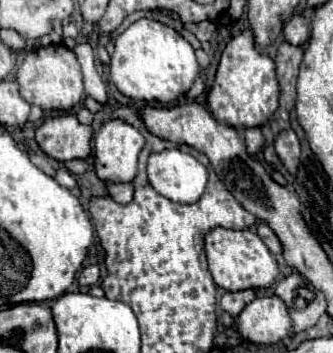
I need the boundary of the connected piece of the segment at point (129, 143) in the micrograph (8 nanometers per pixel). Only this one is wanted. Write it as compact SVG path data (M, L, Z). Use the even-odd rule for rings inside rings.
M123 119L103 123L95 137L95 171L105 181L131 181L145 137Z

